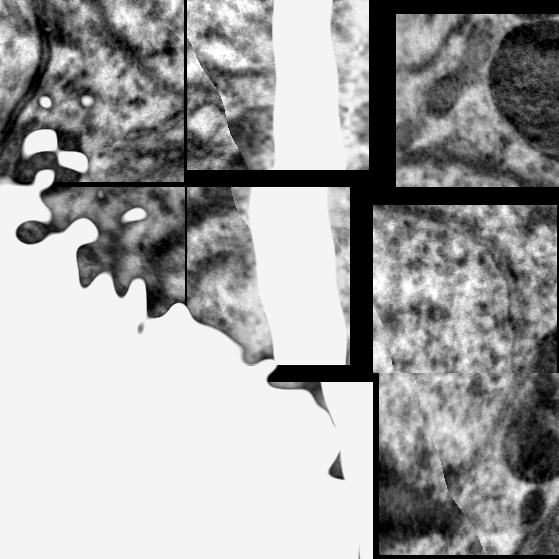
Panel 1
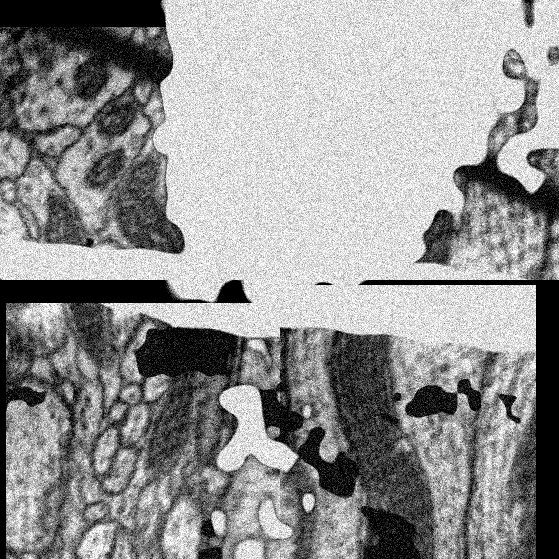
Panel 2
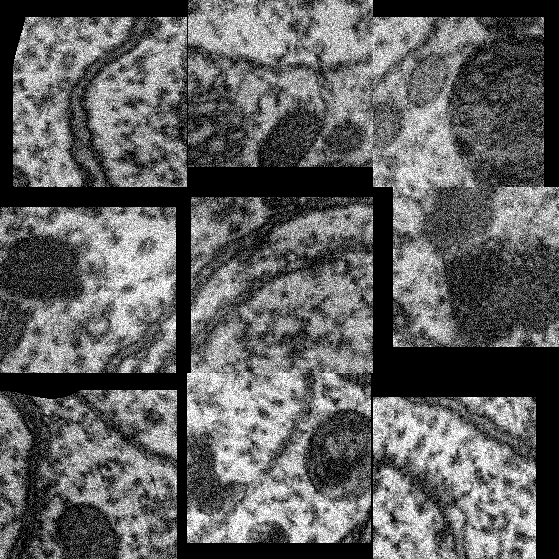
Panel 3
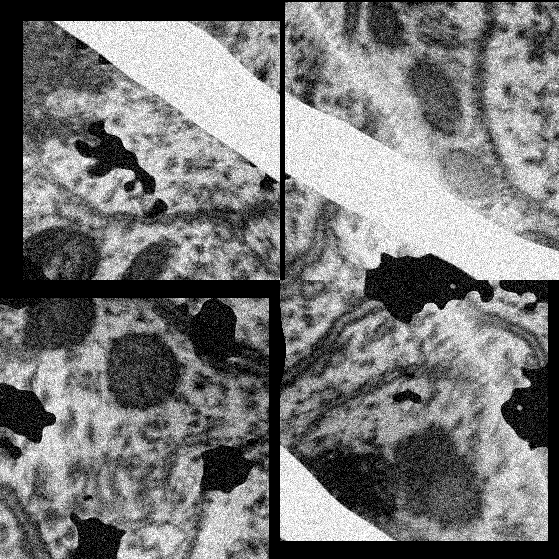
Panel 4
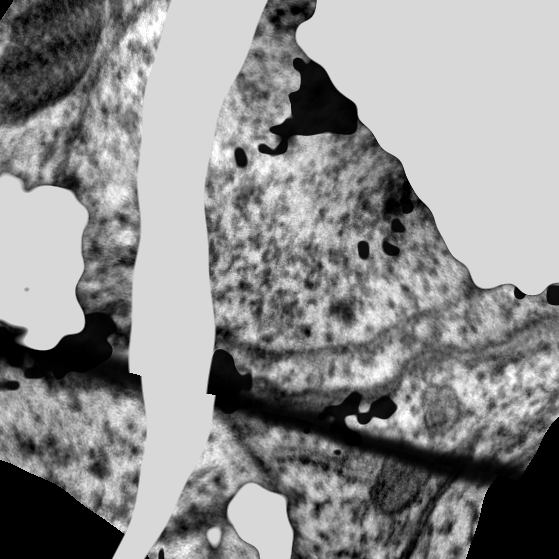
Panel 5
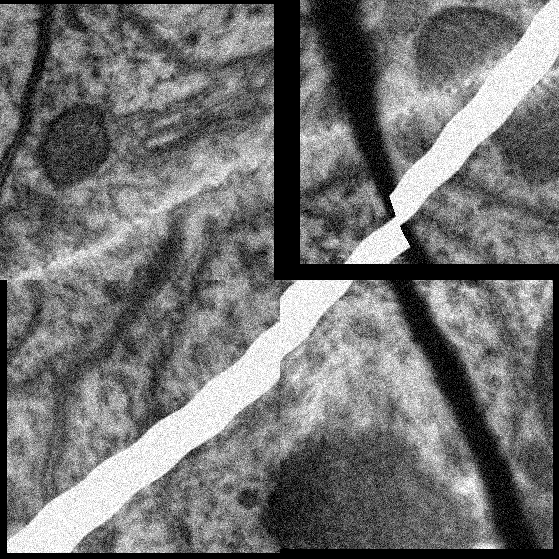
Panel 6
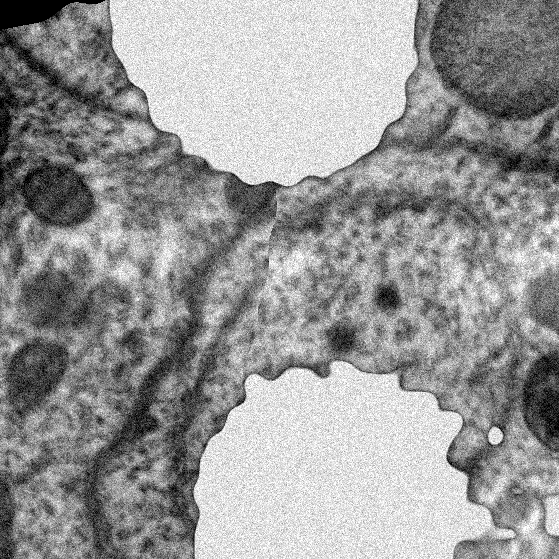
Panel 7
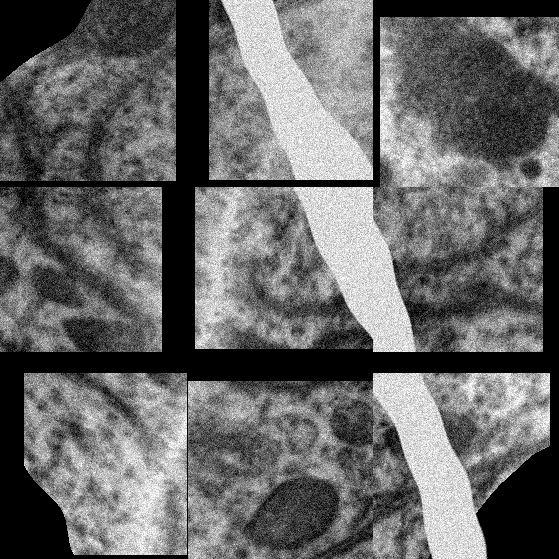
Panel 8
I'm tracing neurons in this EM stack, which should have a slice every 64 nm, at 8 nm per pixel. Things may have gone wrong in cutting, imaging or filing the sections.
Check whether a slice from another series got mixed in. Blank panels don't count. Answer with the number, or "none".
2

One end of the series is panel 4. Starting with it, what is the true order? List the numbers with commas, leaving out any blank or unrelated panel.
4, 3, 7, 1, 8, 6, 5

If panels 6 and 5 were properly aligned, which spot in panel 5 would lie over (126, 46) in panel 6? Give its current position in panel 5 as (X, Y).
(326, 555)

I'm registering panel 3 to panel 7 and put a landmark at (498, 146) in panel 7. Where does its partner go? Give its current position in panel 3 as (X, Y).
(488, 409)

